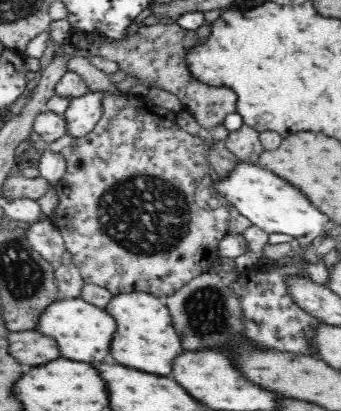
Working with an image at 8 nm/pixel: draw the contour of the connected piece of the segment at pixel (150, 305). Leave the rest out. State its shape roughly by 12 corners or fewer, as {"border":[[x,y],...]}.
{"border":[[152,293],[115,295],[116,362],[170,376],[182,354],[172,313]]}

